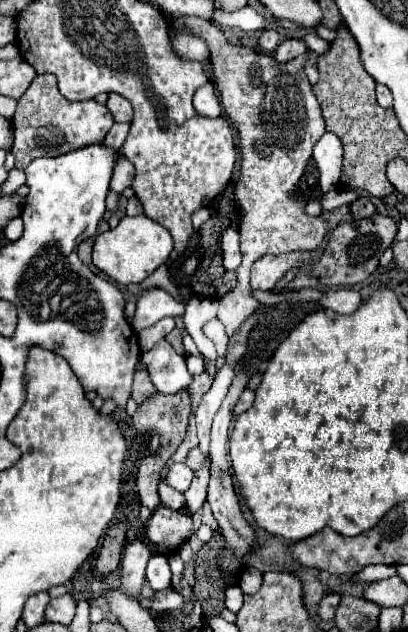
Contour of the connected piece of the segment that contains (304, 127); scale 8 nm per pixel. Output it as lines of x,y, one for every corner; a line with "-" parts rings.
181,17
175,19
175,23
175,27
187,27
191,35
205,39
211,53
211,75
215,75
223,111
229,115
239,135
241,169
233,195
241,211
239,243
243,261
237,269
235,291
229,291
229,295
219,299
219,319
225,325
225,333
231,337
259,305
249,293
251,263
267,253
279,255
315,249
327,235
329,223
323,217
307,215
305,209
297,209
297,203
293,201
293,191
305,173
313,145
325,133
325,123
299,59
277,63
271,55
251,47
231,45
215,23
201,17

